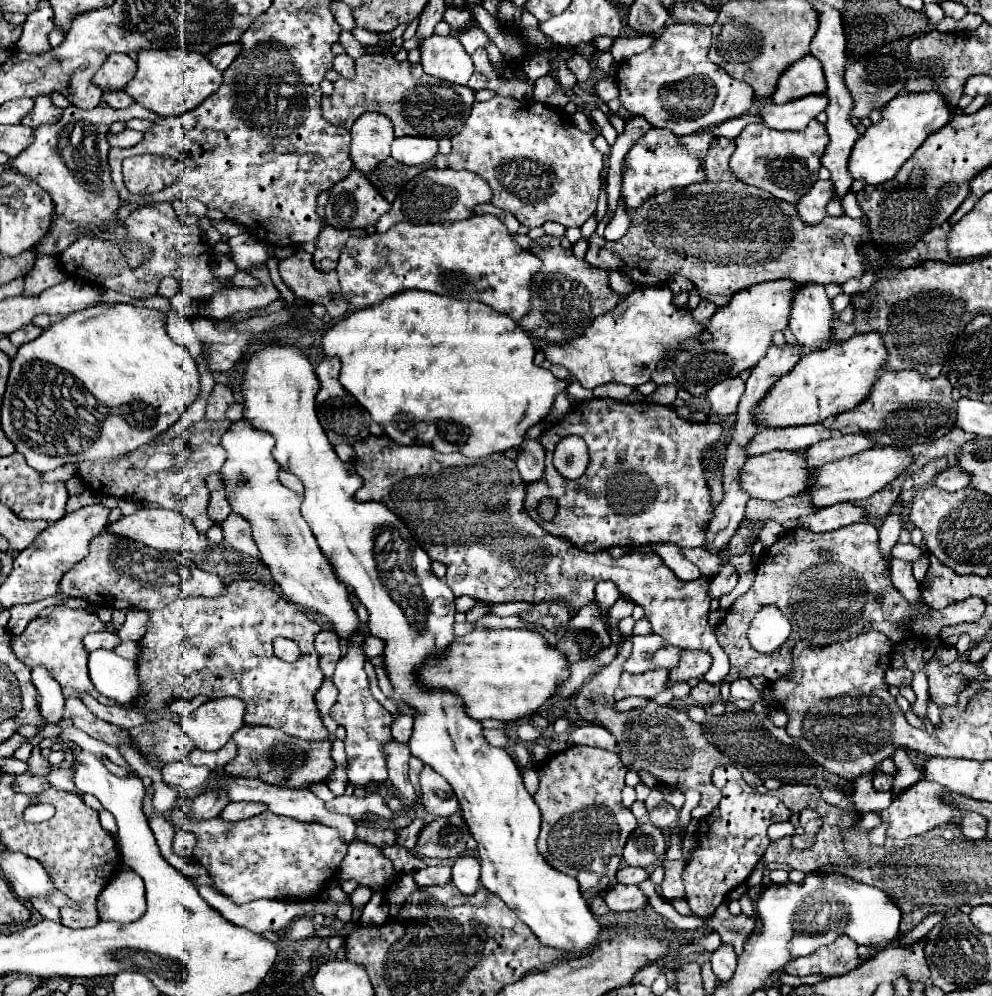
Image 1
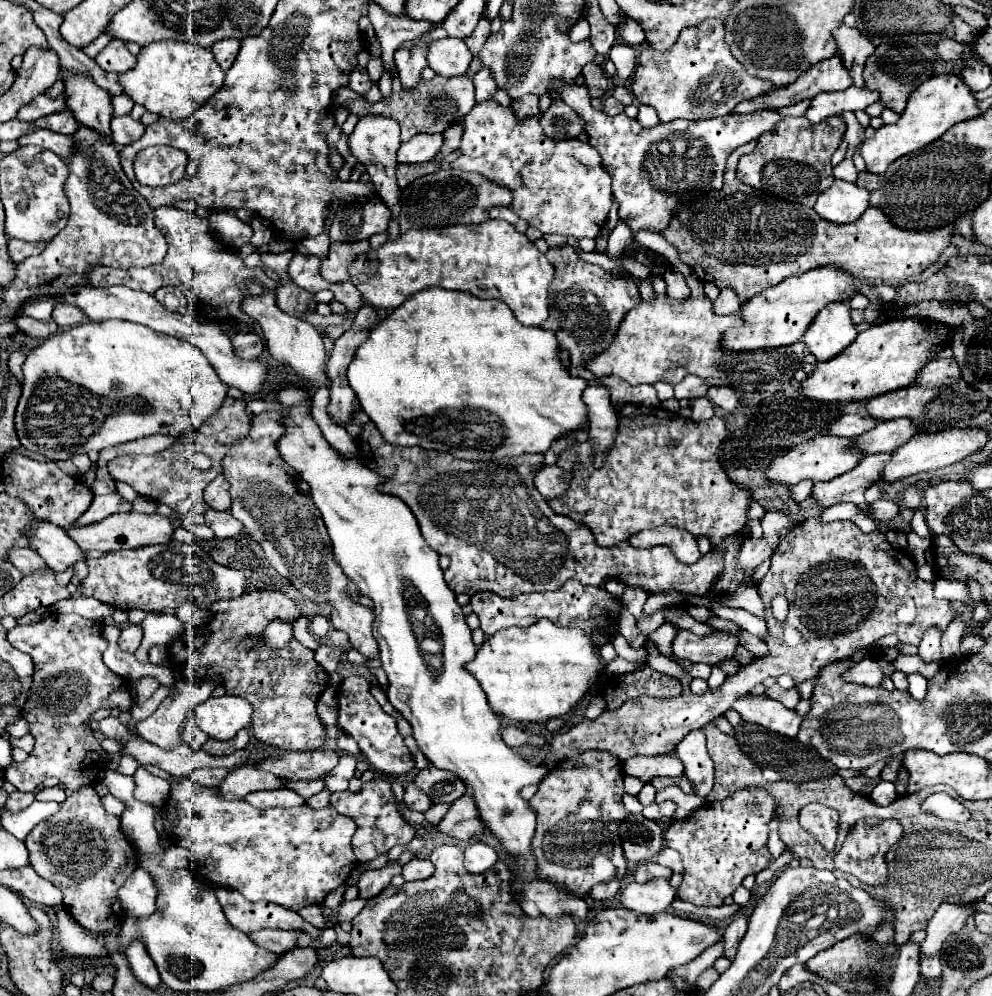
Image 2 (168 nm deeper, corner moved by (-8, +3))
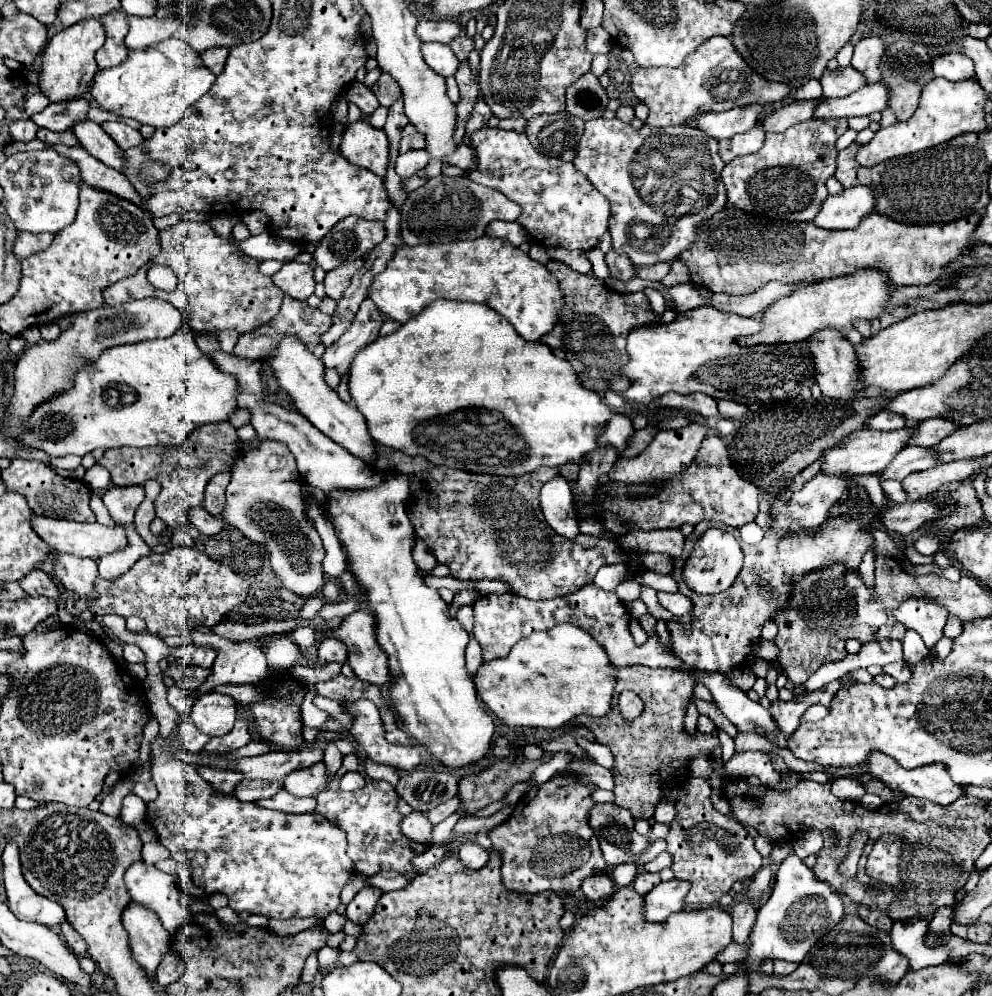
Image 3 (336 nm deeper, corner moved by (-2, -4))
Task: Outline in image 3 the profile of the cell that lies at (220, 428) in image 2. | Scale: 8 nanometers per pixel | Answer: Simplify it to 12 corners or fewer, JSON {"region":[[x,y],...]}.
{"region":[[230,422],[182,446],[114,448],[100,464],[116,486],[156,480],[156,516],[188,522],[204,488],[228,472],[240,438]]}

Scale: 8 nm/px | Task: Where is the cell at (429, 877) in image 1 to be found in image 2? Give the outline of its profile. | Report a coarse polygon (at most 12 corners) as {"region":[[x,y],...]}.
{"region":[[412,859],[404,865],[406,881],[426,879],[434,873],[428,859]]}

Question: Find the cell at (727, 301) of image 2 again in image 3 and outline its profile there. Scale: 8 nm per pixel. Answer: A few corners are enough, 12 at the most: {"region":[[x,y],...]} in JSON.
{"region":[[768,282],[746,296],[712,294],[710,306],[758,318],[804,284]]}

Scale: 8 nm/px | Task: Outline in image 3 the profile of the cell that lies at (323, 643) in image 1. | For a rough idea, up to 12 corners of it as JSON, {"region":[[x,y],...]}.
{"region":[[326,638],[318,646],[324,662],[346,662],[346,646]]}

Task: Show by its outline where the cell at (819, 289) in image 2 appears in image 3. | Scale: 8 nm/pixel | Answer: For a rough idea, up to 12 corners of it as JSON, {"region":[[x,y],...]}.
{"region":[[878,270],[812,282],[764,314],[740,346],[808,340],[878,318],[888,284]]}

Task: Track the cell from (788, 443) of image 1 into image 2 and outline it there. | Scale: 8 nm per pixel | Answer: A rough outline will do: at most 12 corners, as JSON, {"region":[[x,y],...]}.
{"region":[[842,415],[830,435],[858,437],[880,423],[870,415]]}

